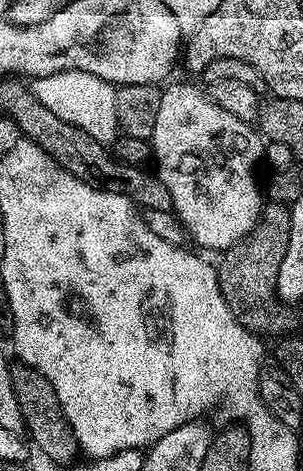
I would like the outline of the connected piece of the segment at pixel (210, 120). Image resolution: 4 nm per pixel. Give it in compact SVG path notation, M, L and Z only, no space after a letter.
M170 85L161 92L157 127L153 127L153 135L149 138L154 168L161 183L165 183L169 191L171 209L187 230L188 238L192 242L195 240L200 245L200 250L229 250L254 230L265 206L265 193L261 185L259 189L259 177L255 174L259 165L261 169L261 162L265 157L264 138L248 122L237 119L237 115L222 109L197 86Z

